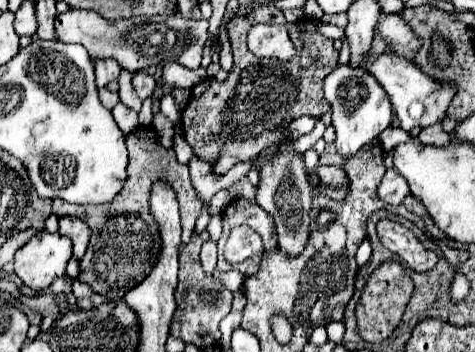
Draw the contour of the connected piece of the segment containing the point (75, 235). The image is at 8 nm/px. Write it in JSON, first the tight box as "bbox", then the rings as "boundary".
{"bbox":[59,217,89,259],"boundary":[[[61,217],[59,219],[59,233],[67,235],[73,241],[73,257],[81,259],[85,255],[87,243],[89,243],[89,227],[77,217]]]}

